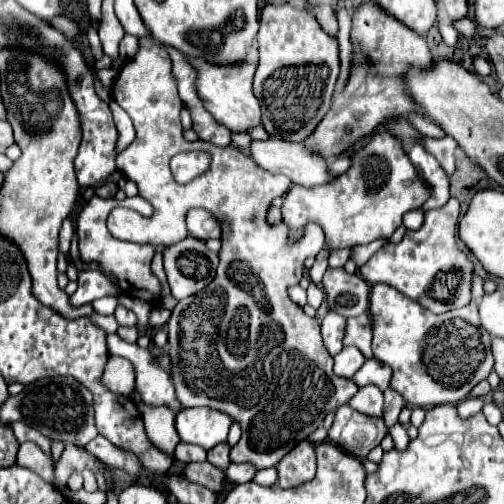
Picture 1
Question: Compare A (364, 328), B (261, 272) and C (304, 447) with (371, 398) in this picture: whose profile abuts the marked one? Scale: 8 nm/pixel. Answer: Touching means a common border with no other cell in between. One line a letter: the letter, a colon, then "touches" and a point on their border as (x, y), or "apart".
A: apart
B: touches (352, 395)
C: apart

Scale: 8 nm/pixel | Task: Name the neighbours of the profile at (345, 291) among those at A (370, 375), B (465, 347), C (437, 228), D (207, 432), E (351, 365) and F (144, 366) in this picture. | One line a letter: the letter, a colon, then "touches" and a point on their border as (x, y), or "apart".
A: apart
B: touches (368, 299)
C: touches (364, 278)
D: apart
E: apart
F: apart

